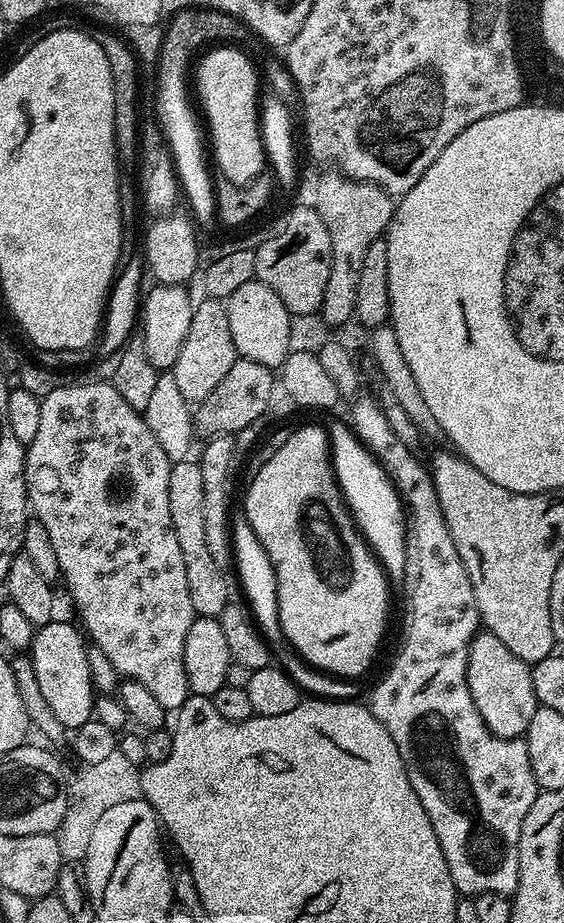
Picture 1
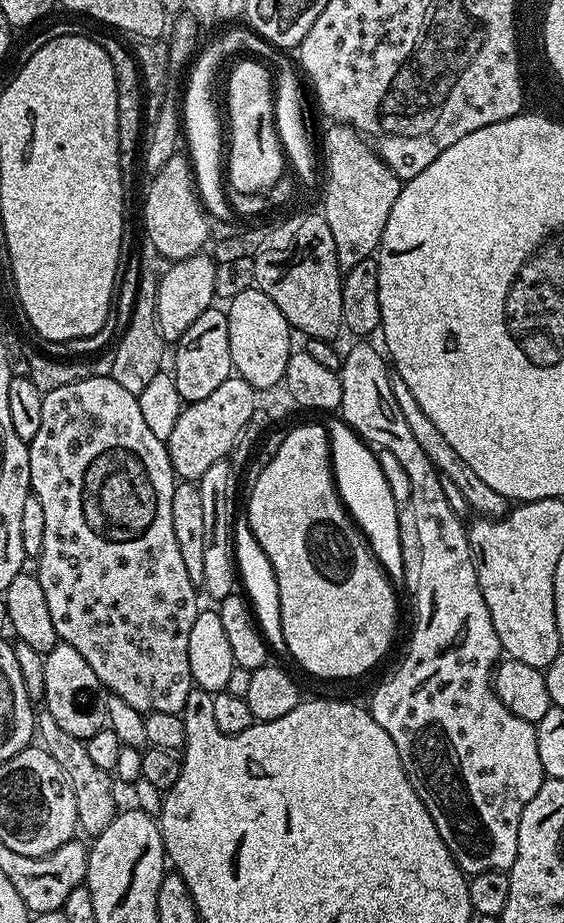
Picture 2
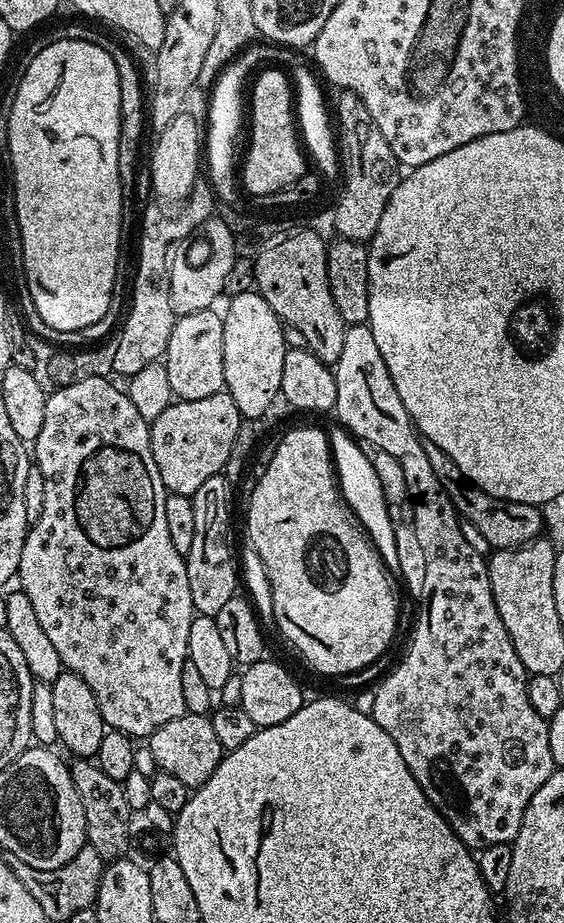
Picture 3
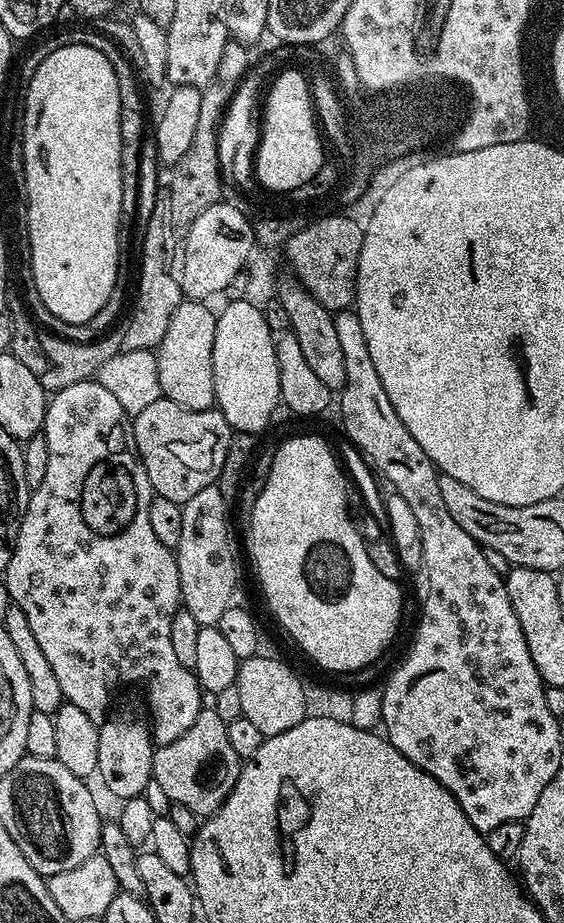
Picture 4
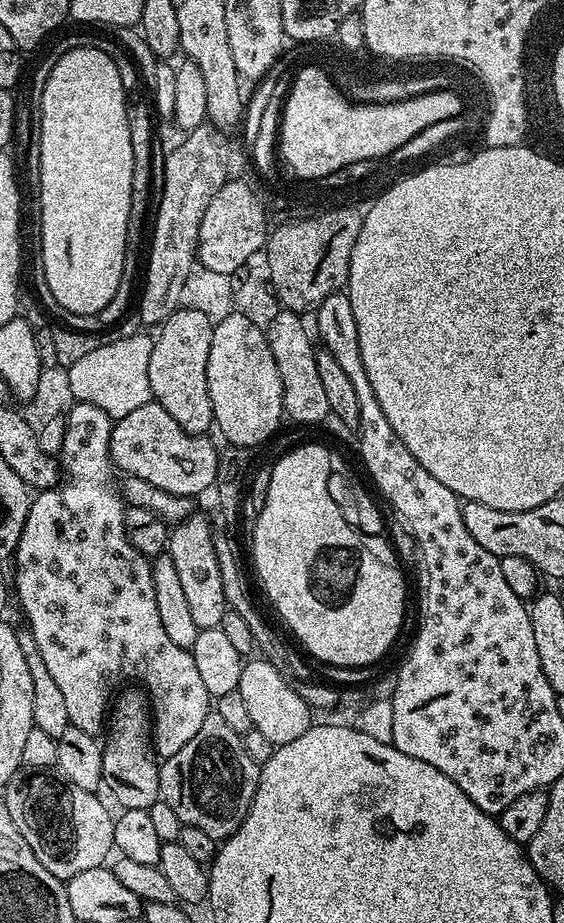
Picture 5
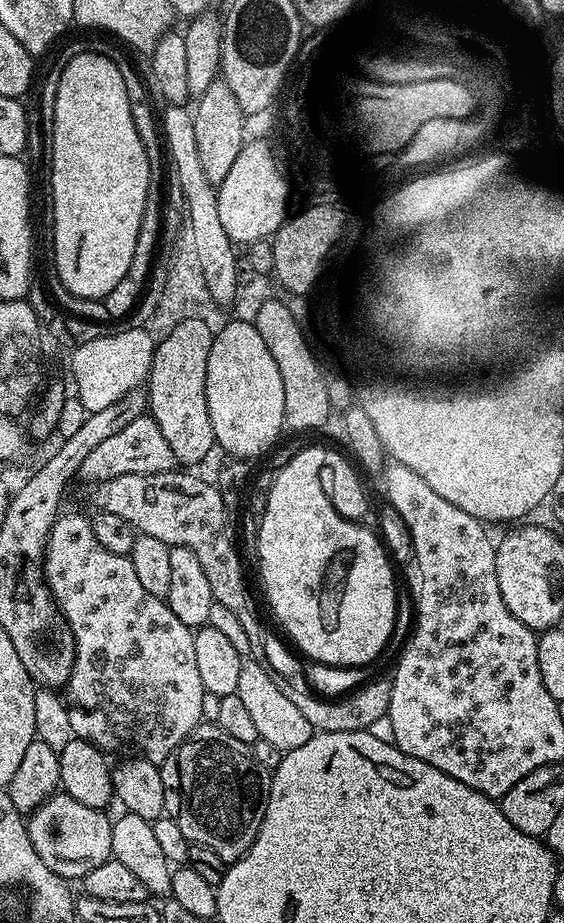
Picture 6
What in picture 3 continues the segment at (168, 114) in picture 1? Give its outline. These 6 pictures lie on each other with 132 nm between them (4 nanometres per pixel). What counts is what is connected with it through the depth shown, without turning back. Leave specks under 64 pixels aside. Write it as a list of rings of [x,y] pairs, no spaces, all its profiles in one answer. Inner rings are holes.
[[[241,52],[235,60],[231,60],[222,69],[220,77],[216,79],[216,85],[210,89],[209,96],[212,97],[208,100],[208,124],[206,120],[206,176],[208,172],[209,178],[207,177],[207,179],[210,181],[210,187],[215,199],[221,205],[225,205],[228,200],[237,200],[242,196],[241,189],[238,187],[237,173],[236,176],[232,173],[232,167],[235,164],[237,167],[238,164],[236,135],[240,132],[240,103],[243,100],[245,103],[246,85],[249,83],[250,77],[257,69],[267,64],[264,56],[246,56]]]

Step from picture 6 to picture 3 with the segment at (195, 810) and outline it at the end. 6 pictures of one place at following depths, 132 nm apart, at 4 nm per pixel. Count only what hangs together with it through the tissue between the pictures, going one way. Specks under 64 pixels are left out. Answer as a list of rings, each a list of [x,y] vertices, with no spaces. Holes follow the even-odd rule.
[[[185,711],[184,715],[166,722],[166,726],[158,726],[154,734],[147,737],[146,747],[154,754],[157,769],[166,774],[174,774],[178,782],[182,782],[190,790],[203,786],[206,778],[214,774],[225,754],[224,747],[214,734],[211,719],[202,712]]]

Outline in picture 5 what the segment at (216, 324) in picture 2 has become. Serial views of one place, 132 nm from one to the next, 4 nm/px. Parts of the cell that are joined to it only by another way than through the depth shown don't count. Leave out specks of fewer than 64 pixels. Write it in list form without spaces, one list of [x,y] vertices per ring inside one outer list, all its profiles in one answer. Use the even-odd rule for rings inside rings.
[[[179,307],[159,325],[150,354],[150,390],[152,400],[178,422],[183,432],[203,436],[213,427],[212,403],[206,370],[214,323],[199,310]]]

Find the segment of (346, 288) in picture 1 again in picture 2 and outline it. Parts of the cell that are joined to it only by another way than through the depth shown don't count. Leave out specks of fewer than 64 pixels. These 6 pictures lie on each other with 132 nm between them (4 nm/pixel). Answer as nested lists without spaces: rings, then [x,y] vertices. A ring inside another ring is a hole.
[[[332,122],[327,126],[329,128],[324,132],[322,172],[328,177],[322,180],[322,215],[326,226],[330,226],[330,234],[334,234],[334,250],[340,267],[347,270],[358,266],[358,262],[375,257],[382,230],[386,230],[386,218],[390,218],[390,210],[394,210],[394,202],[398,202],[402,182],[374,151],[371,143],[349,124]]]

